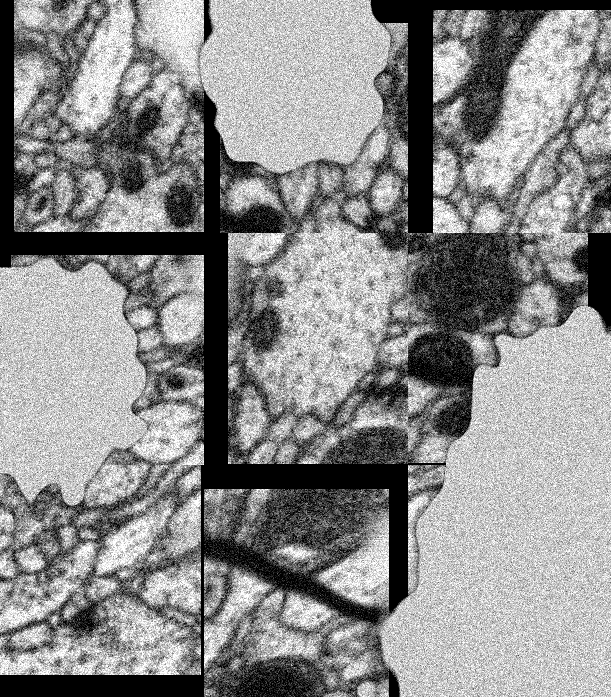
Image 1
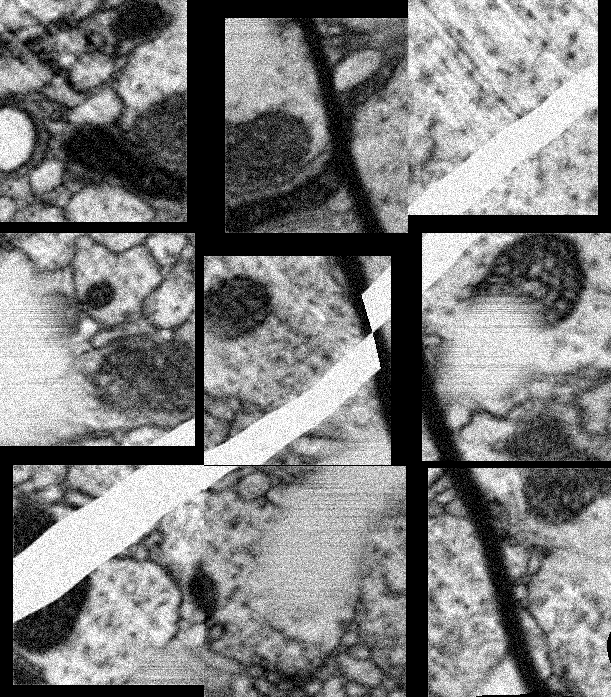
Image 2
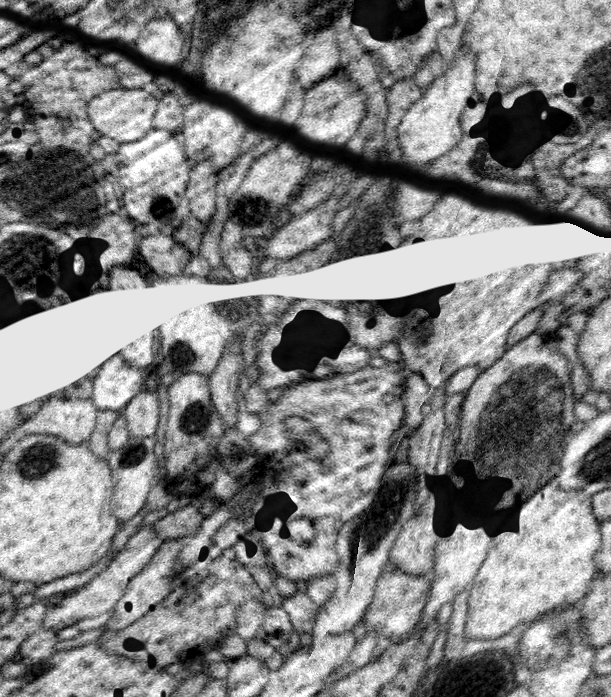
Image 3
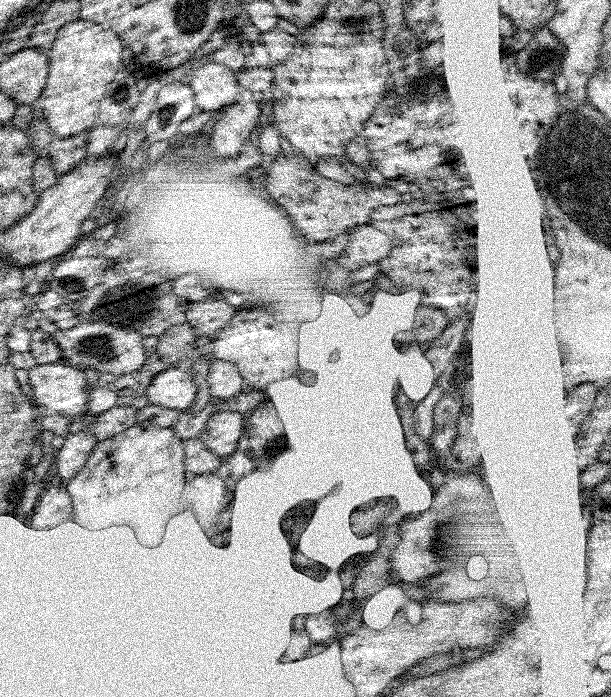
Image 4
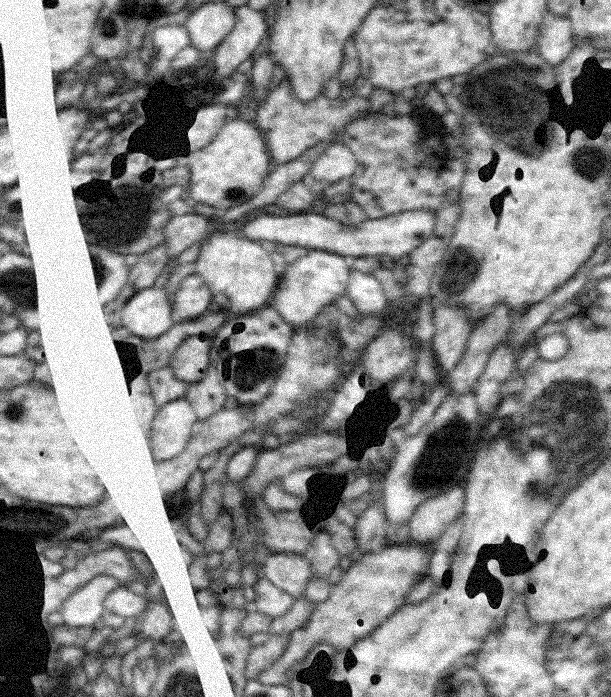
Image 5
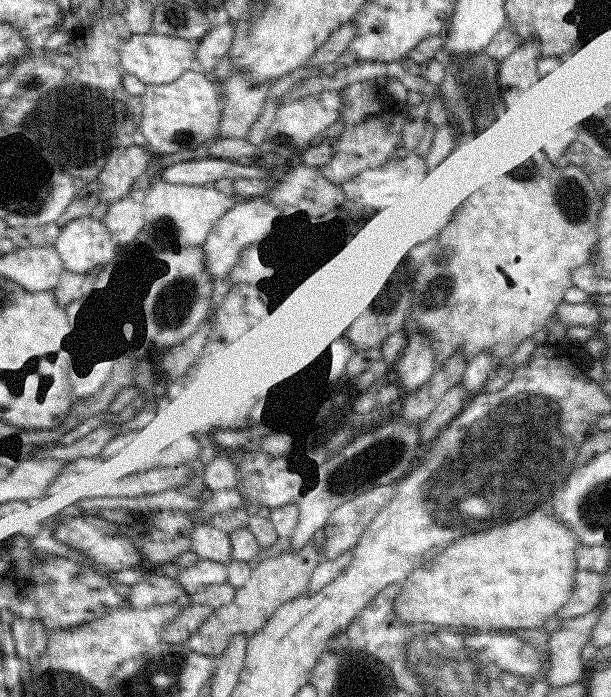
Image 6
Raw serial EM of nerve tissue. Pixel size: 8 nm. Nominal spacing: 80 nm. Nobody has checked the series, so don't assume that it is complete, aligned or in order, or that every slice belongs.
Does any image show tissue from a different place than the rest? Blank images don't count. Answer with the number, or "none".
2

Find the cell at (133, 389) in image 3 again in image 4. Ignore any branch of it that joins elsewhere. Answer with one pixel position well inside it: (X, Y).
(173, 388)

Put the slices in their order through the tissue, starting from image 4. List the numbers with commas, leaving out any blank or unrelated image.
4, 5, 6, 1, 3

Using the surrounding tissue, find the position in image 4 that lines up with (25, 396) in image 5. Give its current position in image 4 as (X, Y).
(121, 448)

